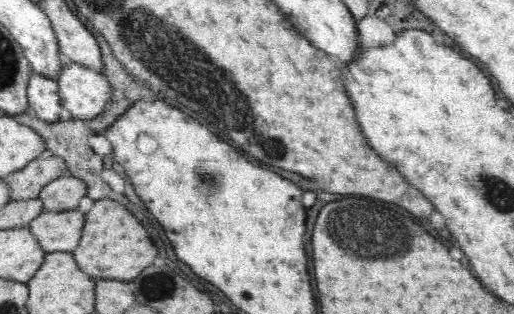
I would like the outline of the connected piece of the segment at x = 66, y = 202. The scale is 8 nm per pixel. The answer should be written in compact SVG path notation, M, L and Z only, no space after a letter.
M60 177L52 184L46 185L38 198L48 212L66 212L77 210L80 200L86 195L87 184L74 177Z

